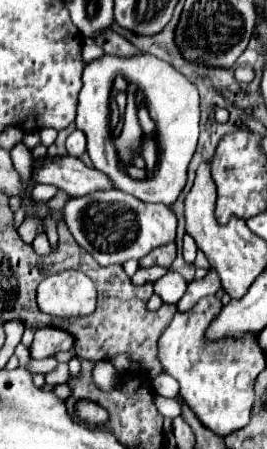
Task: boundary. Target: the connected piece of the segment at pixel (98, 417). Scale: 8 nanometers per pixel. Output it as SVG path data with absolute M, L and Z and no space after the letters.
M79 399L79 401L75 403L75 411L77 411L77 415L79 415L81 421L85 421L85 423L89 423L89 425L95 425L95 427L103 427L103 425L109 421L107 411L105 411L101 405L93 403L93 401Z

